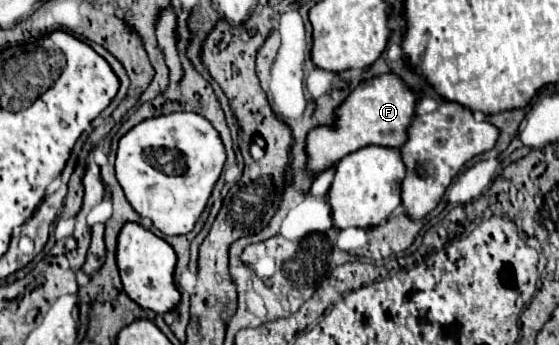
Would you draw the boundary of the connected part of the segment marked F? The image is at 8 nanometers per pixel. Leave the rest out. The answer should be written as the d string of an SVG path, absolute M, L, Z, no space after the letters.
M388 73L368 81L362 81L334 111L334 119L328 125L318 125L306 135L306 171L318 175L338 163L344 155L354 153L368 145L394 147L398 149L404 143L406 127L414 117L414 105L418 95L404 87L404 83Z

